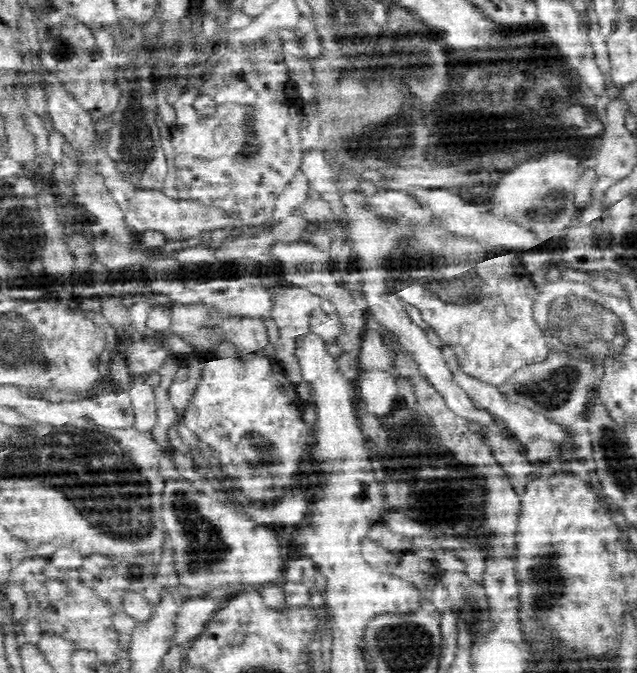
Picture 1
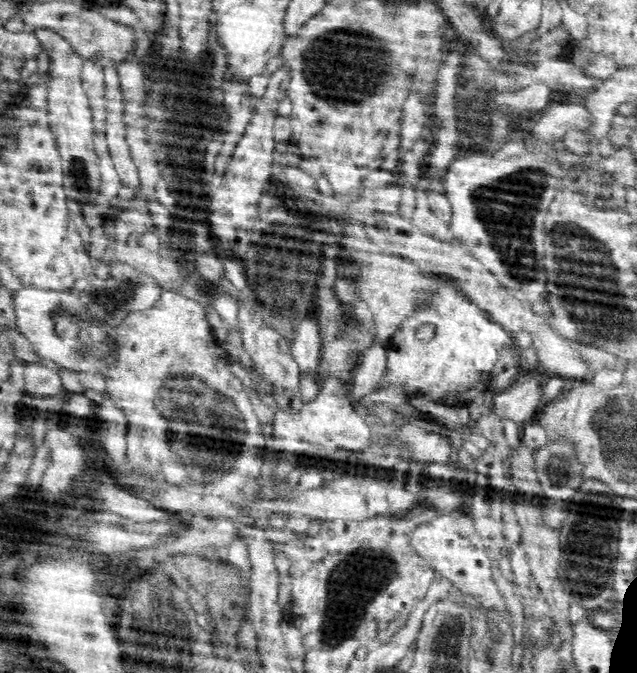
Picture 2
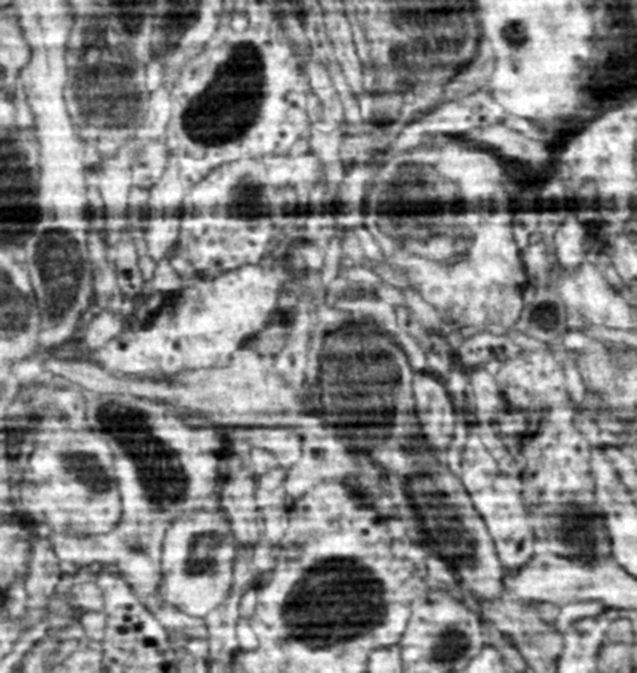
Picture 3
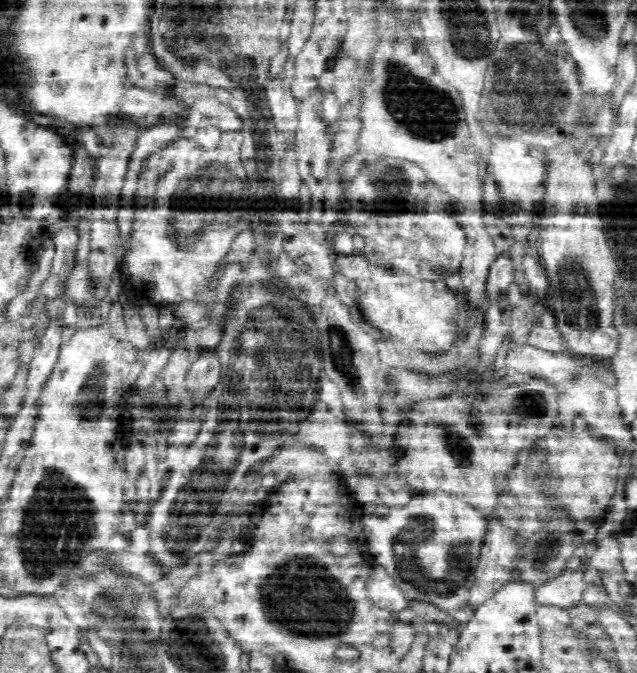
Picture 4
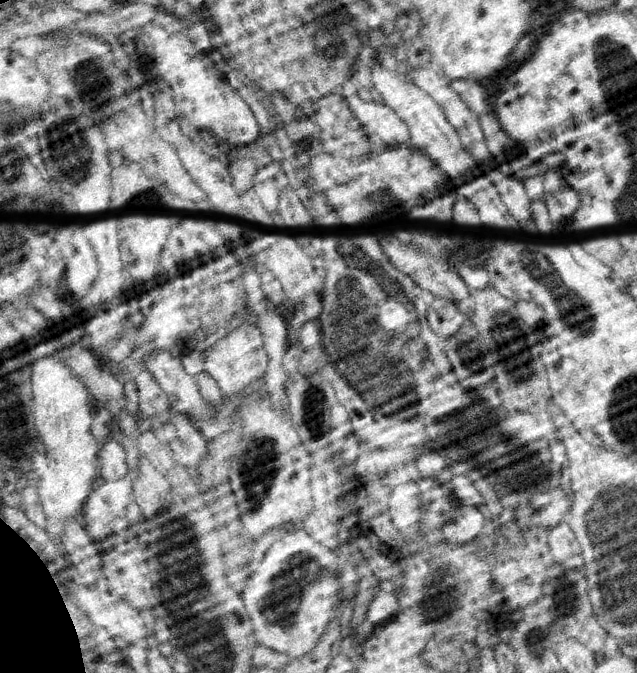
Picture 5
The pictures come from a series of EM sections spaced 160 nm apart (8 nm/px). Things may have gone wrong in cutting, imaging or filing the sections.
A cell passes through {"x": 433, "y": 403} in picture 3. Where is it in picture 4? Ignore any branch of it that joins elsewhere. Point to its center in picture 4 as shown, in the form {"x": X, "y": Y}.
{"x": 203, "y": 374}

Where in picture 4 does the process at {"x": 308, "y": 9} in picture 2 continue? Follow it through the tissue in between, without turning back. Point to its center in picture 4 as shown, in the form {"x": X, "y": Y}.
{"x": 261, "y": 667}

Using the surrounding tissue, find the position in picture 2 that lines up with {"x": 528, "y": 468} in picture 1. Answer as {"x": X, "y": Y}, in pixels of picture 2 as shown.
{"x": 176, "y": 208}

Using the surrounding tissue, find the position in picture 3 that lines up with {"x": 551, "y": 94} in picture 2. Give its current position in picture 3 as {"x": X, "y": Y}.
{"x": 135, "y": 618}

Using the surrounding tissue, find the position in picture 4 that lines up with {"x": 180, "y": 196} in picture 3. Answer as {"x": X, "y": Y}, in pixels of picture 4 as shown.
{"x": 456, "y": 196}

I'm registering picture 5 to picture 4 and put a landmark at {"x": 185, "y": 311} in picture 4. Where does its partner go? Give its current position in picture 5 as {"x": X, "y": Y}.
{"x": 444, "y": 267}

